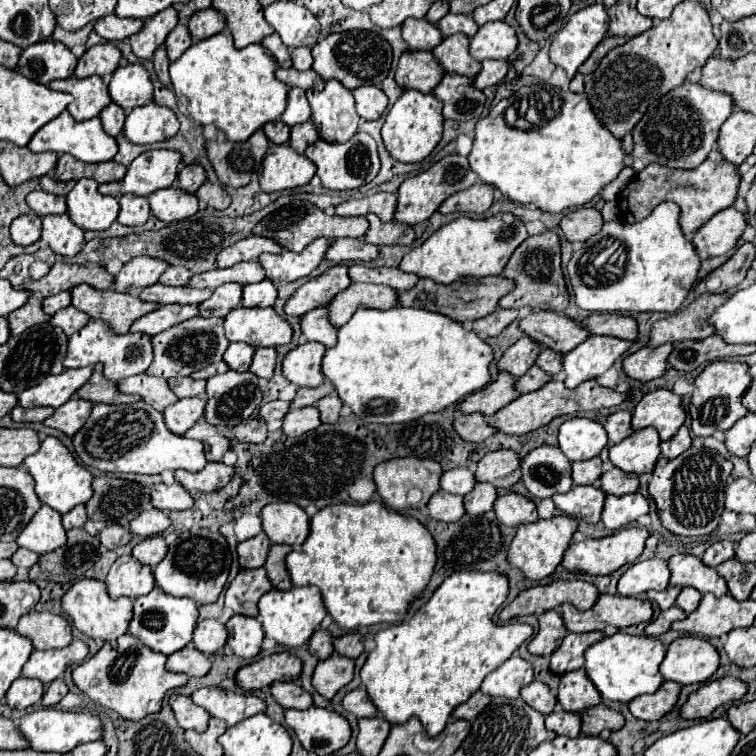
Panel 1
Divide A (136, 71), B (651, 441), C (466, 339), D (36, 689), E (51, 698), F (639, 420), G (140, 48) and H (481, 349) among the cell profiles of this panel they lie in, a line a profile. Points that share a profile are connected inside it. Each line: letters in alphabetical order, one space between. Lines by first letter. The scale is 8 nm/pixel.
A
B
C H
D
E
F
G

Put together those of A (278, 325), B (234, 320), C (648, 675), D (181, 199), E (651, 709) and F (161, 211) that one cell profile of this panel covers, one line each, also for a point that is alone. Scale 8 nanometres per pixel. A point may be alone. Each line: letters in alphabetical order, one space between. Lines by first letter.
A B
C
D F
E

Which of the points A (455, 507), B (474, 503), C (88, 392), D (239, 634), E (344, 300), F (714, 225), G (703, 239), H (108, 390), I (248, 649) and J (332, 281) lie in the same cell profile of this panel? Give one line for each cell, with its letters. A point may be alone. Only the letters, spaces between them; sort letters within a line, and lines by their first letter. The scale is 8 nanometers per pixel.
A
B
C H
D I
E
F G
J

